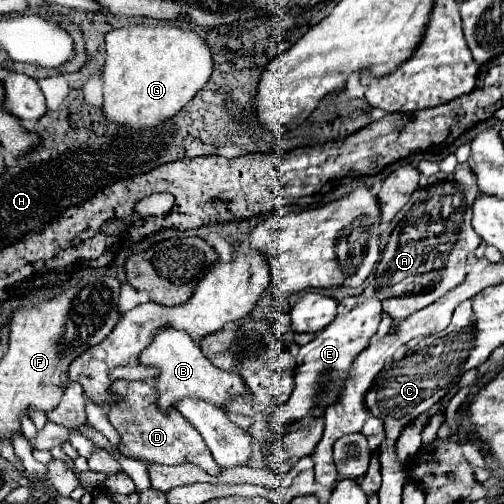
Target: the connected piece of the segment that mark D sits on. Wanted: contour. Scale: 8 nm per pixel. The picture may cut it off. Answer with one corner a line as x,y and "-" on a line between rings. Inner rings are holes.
117,381
111,389
115,395
121,397
119,403
109,405
109,421
121,435
119,451
125,457
137,457
151,463
163,463
163,465
183,465
193,463
207,471
209,475
219,475
221,467
215,463
211,451
207,449
201,433
179,413
169,411
161,413
157,407
159,393
151,383
145,381

